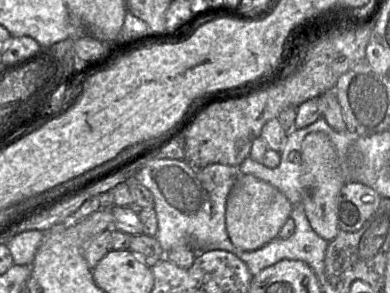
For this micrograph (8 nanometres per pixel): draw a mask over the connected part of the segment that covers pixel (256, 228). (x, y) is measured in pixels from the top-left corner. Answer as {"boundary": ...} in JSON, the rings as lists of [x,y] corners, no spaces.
{"boundary":[[[254,175],[238,176],[226,203],[226,230],[231,242],[241,250],[257,250],[277,238],[294,205],[278,188]]]}

